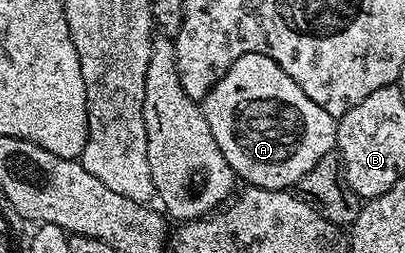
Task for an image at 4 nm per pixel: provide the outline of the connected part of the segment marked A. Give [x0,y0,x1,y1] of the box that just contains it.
[202,54,338,189]

